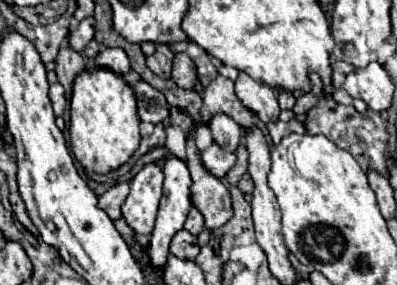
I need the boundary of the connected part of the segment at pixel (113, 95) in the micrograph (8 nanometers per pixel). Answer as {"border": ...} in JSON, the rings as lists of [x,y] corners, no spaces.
{"border":[[[107,68],[83,70],[73,84],[71,96],[71,120],[69,140],[71,152],[77,162],[91,172],[107,174],[123,166],[139,148],[139,118],[135,106],[135,94],[121,74]]]}

